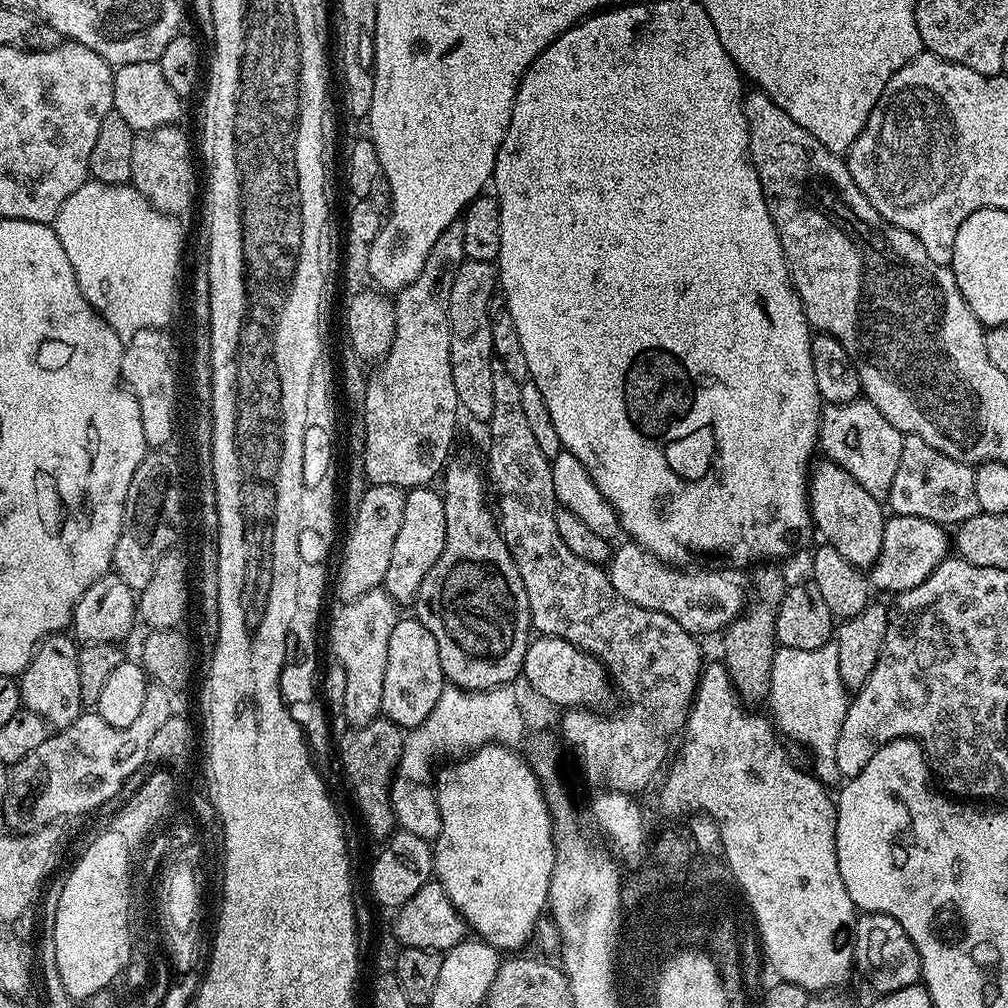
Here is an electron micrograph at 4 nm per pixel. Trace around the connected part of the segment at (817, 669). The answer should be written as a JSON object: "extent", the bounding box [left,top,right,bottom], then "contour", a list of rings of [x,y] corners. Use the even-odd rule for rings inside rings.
{"extent":[767,642,850,786],"contour":[[[829,642],[818,650],[794,650],[777,647],[774,666],[770,670],[770,690],[767,703],[772,704],[771,719],[785,737],[797,740],[816,755],[814,775],[825,786],[839,785],[842,777],[838,770],[838,734],[846,718],[850,699],[838,674],[838,650]]]}

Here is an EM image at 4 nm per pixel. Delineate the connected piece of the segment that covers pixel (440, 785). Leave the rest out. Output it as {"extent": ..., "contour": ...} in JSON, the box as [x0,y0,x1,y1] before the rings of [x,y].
{"extent":[432,744,556,950],"contour":[[[484,744],[463,758],[453,759],[456,761],[440,773],[437,771],[434,783],[438,810],[442,814],[442,830],[432,850],[435,883],[444,887],[465,925],[497,950],[520,948],[533,939],[536,925],[548,908],[550,878],[556,861],[552,815],[544,789],[531,763],[516,751],[507,744]]]}

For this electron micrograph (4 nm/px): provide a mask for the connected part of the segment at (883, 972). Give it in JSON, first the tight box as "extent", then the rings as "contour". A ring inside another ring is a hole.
{"extent":[852,912,921,994],"contour":[[[865,912],[856,917],[856,931],[852,941],[854,968],[857,973],[868,979],[873,993],[883,994],[902,990],[911,984],[921,983],[920,959],[914,942],[910,942],[910,934],[902,930],[899,922],[894,922],[890,914]]]}

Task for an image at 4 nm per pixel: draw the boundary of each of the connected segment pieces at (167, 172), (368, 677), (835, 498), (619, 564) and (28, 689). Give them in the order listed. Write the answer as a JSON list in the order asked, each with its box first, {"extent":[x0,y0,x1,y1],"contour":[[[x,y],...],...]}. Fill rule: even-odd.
[{"extent":[130,126,196,214],"contour":[[[180,126],[156,128],[137,135],[134,155],[130,157],[131,185],[146,197],[159,212],[181,214],[196,196],[196,168],[192,165],[192,148]]]},{"extent":[328,587,398,728],"contour":[[[383,587],[370,590],[360,600],[347,601],[336,612],[328,628],[335,663],[346,670],[346,694],[342,698],[345,725],[357,728],[374,722],[381,715],[382,682],[386,679],[386,658],[390,650],[390,634],[398,619],[398,605]]]},{"extent":[808,458,886,570],"contour":[[[827,458],[821,459],[821,461],[820,465],[817,463],[811,469],[808,483],[808,495],[815,531],[820,531],[824,535],[822,537],[823,543],[829,544],[834,550],[838,550],[838,554],[842,554],[842,558],[846,558],[846,562],[850,562],[855,568],[861,570],[871,569],[873,562],[879,558],[882,550],[882,534],[884,533],[884,521],[886,519],[885,509],[882,507],[881,501],[875,500],[870,494],[866,494],[866,490],[862,490],[862,486],[858,486],[858,482],[854,482],[854,478],[850,478],[850,474],[846,474],[846,470],[842,466],[838,466]]]},{"extent":[606,542,746,632],"contour":[[[627,542],[613,551],[606,571],[614,590],[630,603],[646,610],[658,610],[678,622],[687,632],[716,632],[728,627],[743,612],[746,605],[746,588],[724,572],[683,572],[680,566],[666,564],[651,556],[641,544]]]},{"extent":[18,634,85,729],"contour":[[[53,634],[36,645],[32,661],[18,677],[20,703],[34,714],[38,714],[53,729],[70,726],[85,711],[82,702],[82,686],[78,679],[77,641],[68,634]]]}]

